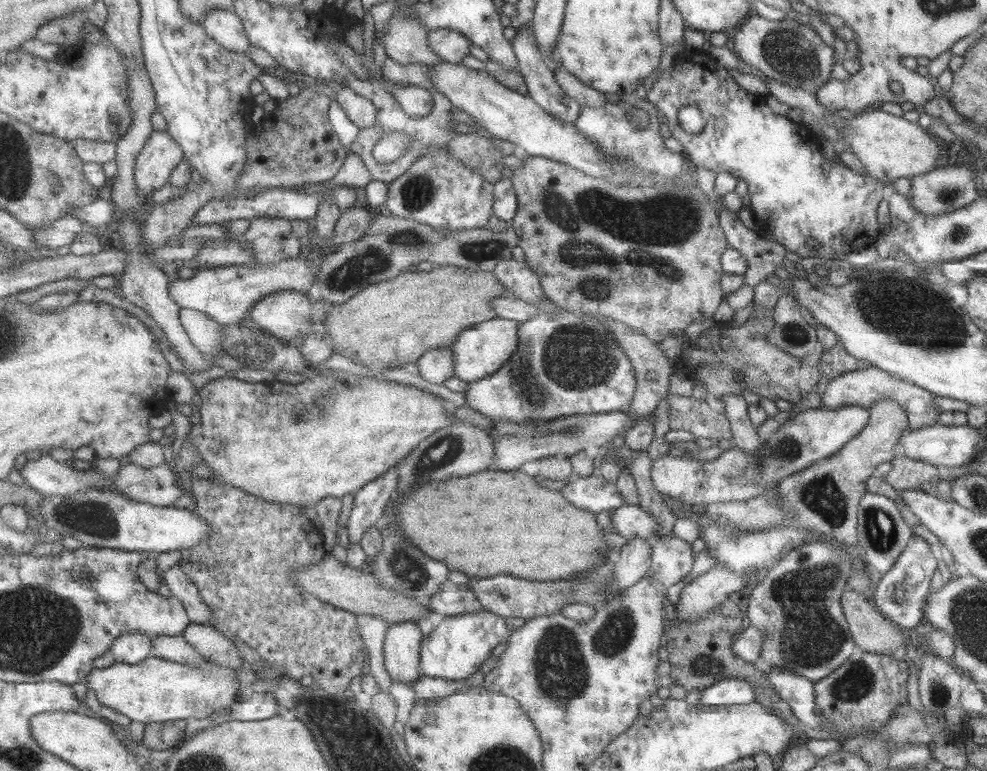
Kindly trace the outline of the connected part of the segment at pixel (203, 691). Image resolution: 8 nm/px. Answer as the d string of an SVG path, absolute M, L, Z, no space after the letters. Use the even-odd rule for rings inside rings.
M153 655L137 665L116 662L110 668L94 669L85 682L95 691L102 705L122 712L132 721L147 725L153 722L210 718L211 714L219 710L228 711L241 699L240 690L236 686L237 676L236 671L221 664L190 668Z

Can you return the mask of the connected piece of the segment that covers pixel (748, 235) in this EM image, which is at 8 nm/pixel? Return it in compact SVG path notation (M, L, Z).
M721 206L718 222L723 229L728 247L737 250L745 261L747 270L743 272L743 284L754 288L757 283L773 274L782 274L782 263L788 257L786 249L773 240L765 240L756 232L745 228L738 220L736 212Z

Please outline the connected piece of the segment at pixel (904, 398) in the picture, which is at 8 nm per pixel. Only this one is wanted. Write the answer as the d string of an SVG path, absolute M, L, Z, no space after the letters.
M868 367L865 370L857 369L839 376L829 378L829 385L820 388L820 404L832 410L843 408L844 406L860 406L869 408L883 397L895 399L897 405L903 407L907 415L909 430L917 430L923 426L933 425L937 420L941 420L941 414L937 412L937 406L933 404L933 394L911 384L909 381L901 380L889 373L877 368Z

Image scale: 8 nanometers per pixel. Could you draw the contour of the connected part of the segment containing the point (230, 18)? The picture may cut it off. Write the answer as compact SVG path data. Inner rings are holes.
M233 8L207 11L203 25L208 33L227 49L238 53L251 52L252 42L244 22Z

